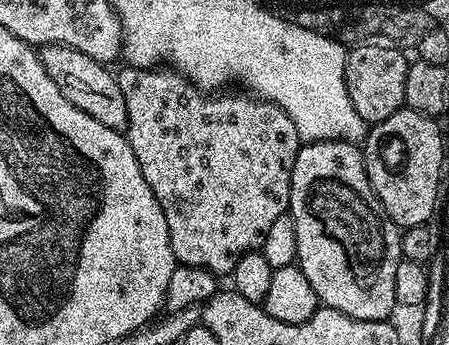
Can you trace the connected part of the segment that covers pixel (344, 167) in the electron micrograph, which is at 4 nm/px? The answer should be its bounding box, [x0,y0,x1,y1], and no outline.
[287,140,403,320]

